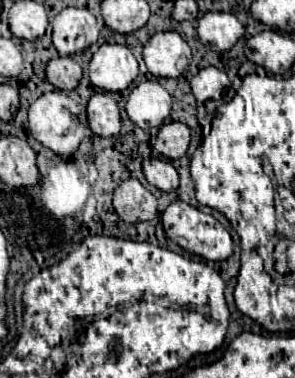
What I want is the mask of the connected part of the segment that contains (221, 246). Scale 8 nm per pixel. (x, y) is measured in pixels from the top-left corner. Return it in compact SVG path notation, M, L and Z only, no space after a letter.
M175 201L163 211L161 221L163 221L163 229L167 237L187 253L193 253L207 261L225 261L233 253L233 241L231 241L229 231L215 217L199 211L197 207L191 207L183 201Z

